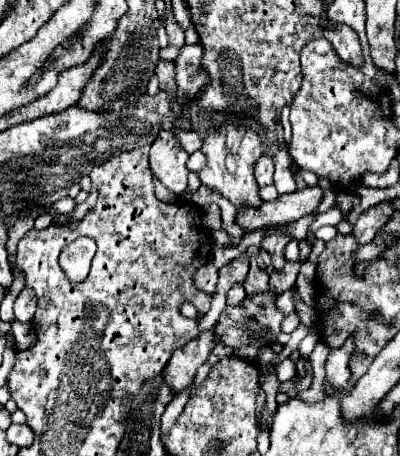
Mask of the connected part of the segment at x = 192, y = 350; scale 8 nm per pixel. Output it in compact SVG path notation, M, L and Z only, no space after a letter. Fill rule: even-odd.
M211 329L211 331L199 333L197 339L193 339L193 343L187 343L185 347L181 347L181 351L173 353L173 359L163 371L165 381L173 387L173 393L179 393L183 387L187 387L193 381L197 369L205 363L205 359L209 357L217 341L219 339L213 335L213 329Z

